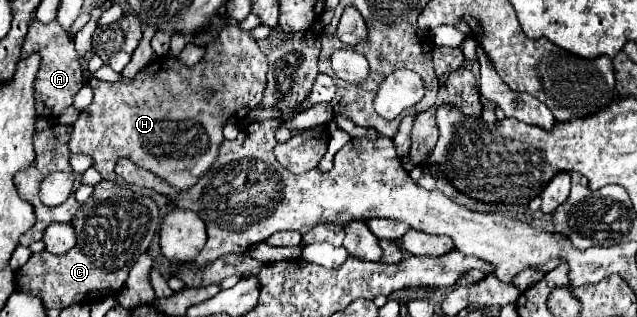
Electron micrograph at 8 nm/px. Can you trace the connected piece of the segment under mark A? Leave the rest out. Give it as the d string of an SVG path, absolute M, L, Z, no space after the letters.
M37 20L31 22L29 34L25 40L25 52L21 56L29 54L39 54L41 56L41 68L37 72L35 80L35 108L37 116L49 118L59 114L63 108L73 104L73 96L83 88L83 76L77 60L77 52L65 30L57 22L41 24Z

